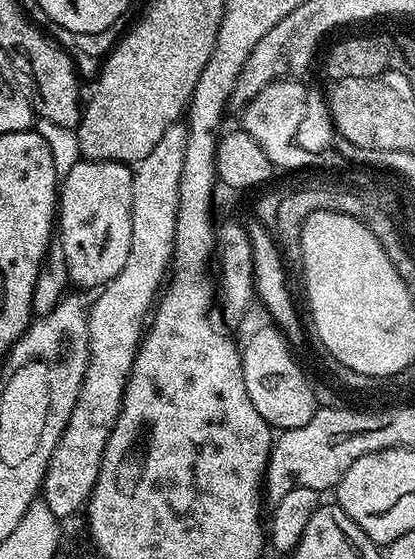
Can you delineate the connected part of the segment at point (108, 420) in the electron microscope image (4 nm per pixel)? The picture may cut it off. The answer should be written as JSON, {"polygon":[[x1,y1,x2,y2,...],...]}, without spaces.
{"polygon":[[177,123,166,127,162,139,158,139,158,144,150,150,150,155,146,155,146,159,137,161,132,169,132,234,130,235,130,255,126,255,126,267,122,267,122,271,118,271,118,275,114,275,114,279,109,285,103,286,95,294,96,302,91,302,88,309,88,366,86,367,86,375,82,379,82,387,78,395,78,403,74,403,74,411,70,411,70,419,66,423,66,427,62,431,62,435,58,439,58,443,54,447,54,451,50,455,50,463,48,469,44,472,44,483,42,486,42,499,46,503,46,507,50,507,50,511,57,519,65,519,64,517,72,517,76,512,83,510,88,504,88,497,94,491,94,483,98,479,98,471,102,467,102,455,106,451,106,443,110,439,110,431,114,431,114,423,120,414,122,407,122,399,124,398,124,388,128,382,128,376,132,370,132,364,136,358,136,351,140,348,141,340,146,332,146,322,149,320,150,314,154,309,154,302,157,300,158,294,161,292,162,286,166,281,166,274,169,272,172,263,172,252,176,250,176,240,174,239,174,231,176,230,176,220,178,219,178,183,182,183,182,159,186,159,186,139,188,138,188,126,184,123]]}

